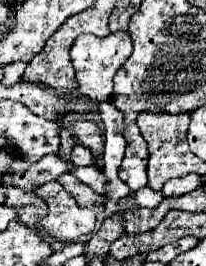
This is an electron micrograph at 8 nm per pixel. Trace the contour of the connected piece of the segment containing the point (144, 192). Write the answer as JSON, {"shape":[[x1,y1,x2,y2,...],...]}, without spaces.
{"shape":[[141,187,137,193,135,193,135,203,139,205,139,207,157,207,161,201,163,201,165,197,161,195,161,193,157,193,157,191,153,191,151,187]]}

